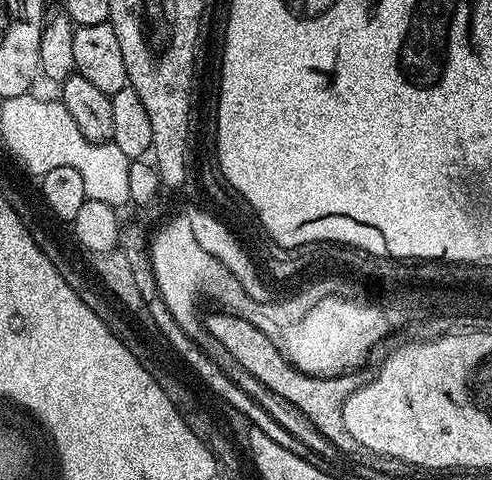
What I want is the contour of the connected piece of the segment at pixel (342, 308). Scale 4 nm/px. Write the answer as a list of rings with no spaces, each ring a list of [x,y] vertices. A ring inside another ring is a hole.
[[[327,294],[327,304],[320,304],[295,328],[283,328],[283,349],[279,351],[286,360],[310,376],[345,376],[359,370],[367,360],[367,355],[378,346],[387,332],[387,316],[371,304],[358,304],[355,300],[345,300],[342,295]]]

